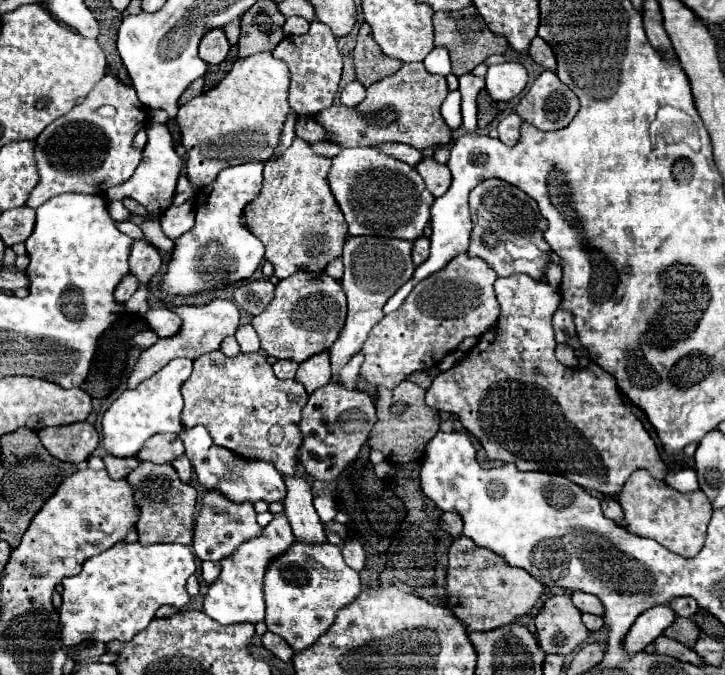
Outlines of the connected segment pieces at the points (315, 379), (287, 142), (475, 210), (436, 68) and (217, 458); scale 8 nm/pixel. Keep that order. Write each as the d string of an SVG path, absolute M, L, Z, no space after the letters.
M319 352L317 356L311 356L309 360L299 364L297 382L301 382L307 392L315 392L317 388L321 388L323 384L327 384L331 380L331 368L329 368L329 352Z
M291 114L289 120L287 120L287 124L285 124L285 128L283 128L283 140L281 140L281 144L277 148L277 154L273 158L277 158L283 152L283 148L291 146L293 138L295 138L295 120L297 120L297 114Z
M491 178L475 186L469 194L469 208L473 220L469 256L479 256L497 272L497 276L527 274L541 280L549 264L549 246L543 240L547 220L541 216L539 206L519 188Z
M437 46L429 52L429 56L425 58L425 68L427 72L431 74L441 74L441 76L447 76L451 72L451 62L449 62L449 52L447 48L443 46Z
M193 426L193 428L183 428L181 430L181 440L185 444L185 454L191 460L199 482L207 488L207 490L221 490L229 500L233 502L257 502L257 500L265 500L265 502L277 502L283 500L287 494L285 488L285 480L283 476L275 470L273 464L269 462L245 462L239 456L235 456L233 452L217 446L213 442L213 438L209 436L209 430L203 426Z

